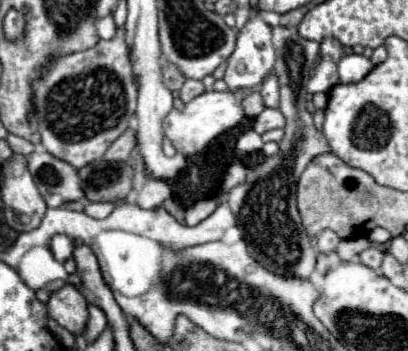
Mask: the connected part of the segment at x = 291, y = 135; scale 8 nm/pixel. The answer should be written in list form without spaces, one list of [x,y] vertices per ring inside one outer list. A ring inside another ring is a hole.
[[[272,27],[272,45],[276,49],[274,75],[280,83],[280,111],[286,117],[284,139],[280,141],[280,153],[268,157],[264,163],[250,169],[250,179],[234,187],[226,201],[244,231],[248,253],[264,269],[282,277],[308,279],[316,267],[316,249],[310,245],[310,237],[302,227],[300,213],[296,209],[296,185],[304,167],[320,153],[328,153],[330,147],[324,135],[314,127],[312,115],[306,109],[306,79],[310,79],[312,63],[318,57],[320,45],[302,39],[296,27]]]

